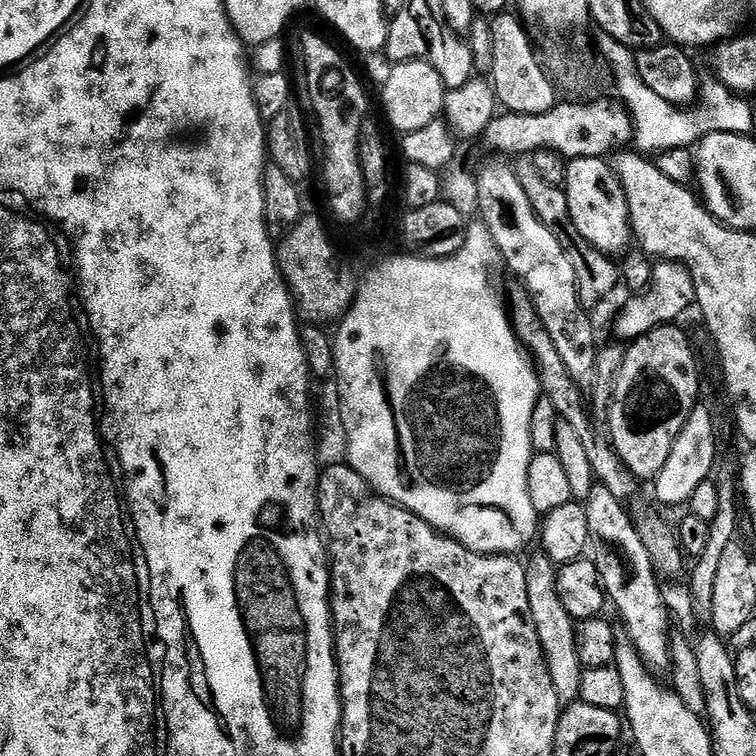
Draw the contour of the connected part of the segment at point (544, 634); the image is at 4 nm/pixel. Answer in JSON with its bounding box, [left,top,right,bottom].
[525,554,583,708]

